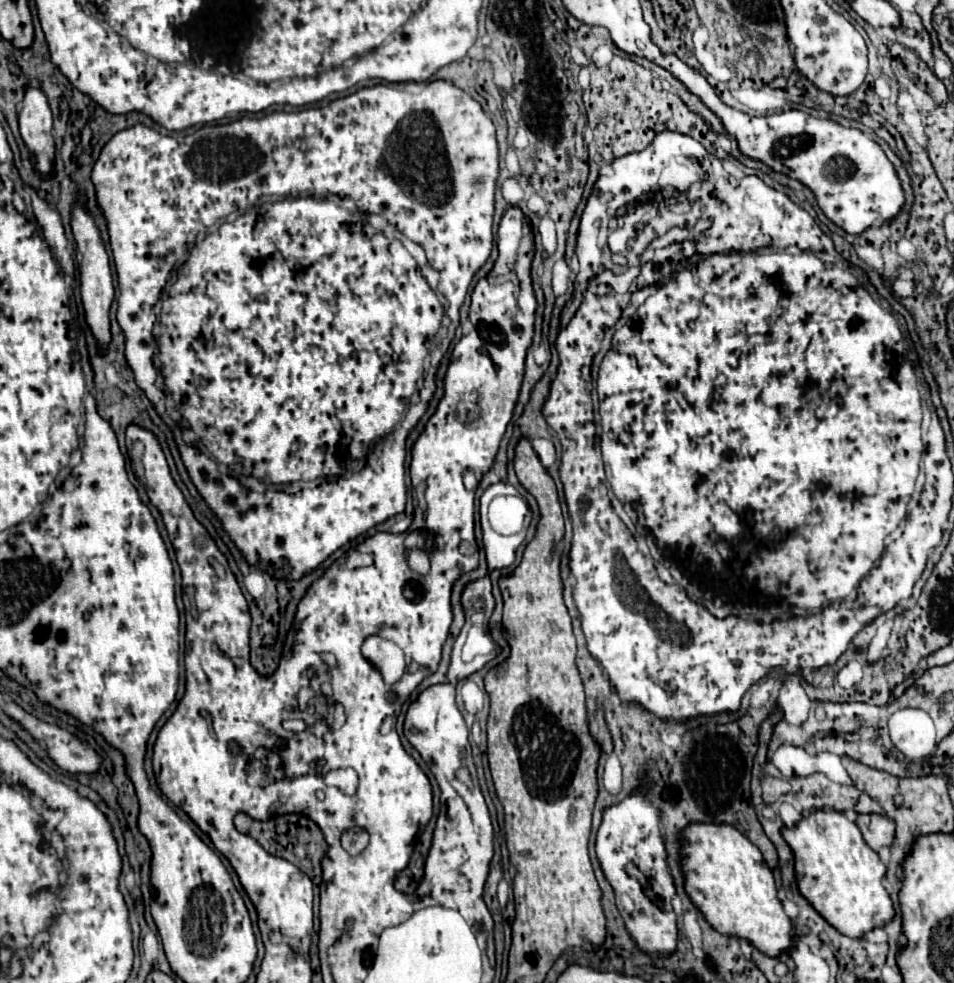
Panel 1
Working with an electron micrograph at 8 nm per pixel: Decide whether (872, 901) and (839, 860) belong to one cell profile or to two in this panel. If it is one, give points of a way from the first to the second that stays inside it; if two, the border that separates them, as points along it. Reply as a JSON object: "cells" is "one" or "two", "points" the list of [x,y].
{"cells":"one","points":[[852,891],[832,865]]}

